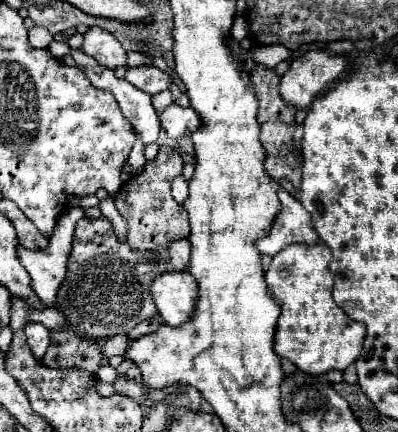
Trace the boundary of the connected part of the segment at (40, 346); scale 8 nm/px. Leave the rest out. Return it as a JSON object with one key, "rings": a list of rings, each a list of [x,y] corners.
{"rings":[[[26,323],[24,325],[24,333],[26,333],[28,345],[30,345],[34,357],[42,359],[44,353],[46,353],[46,347],[50,343],[50,331],[40,323]]]}

